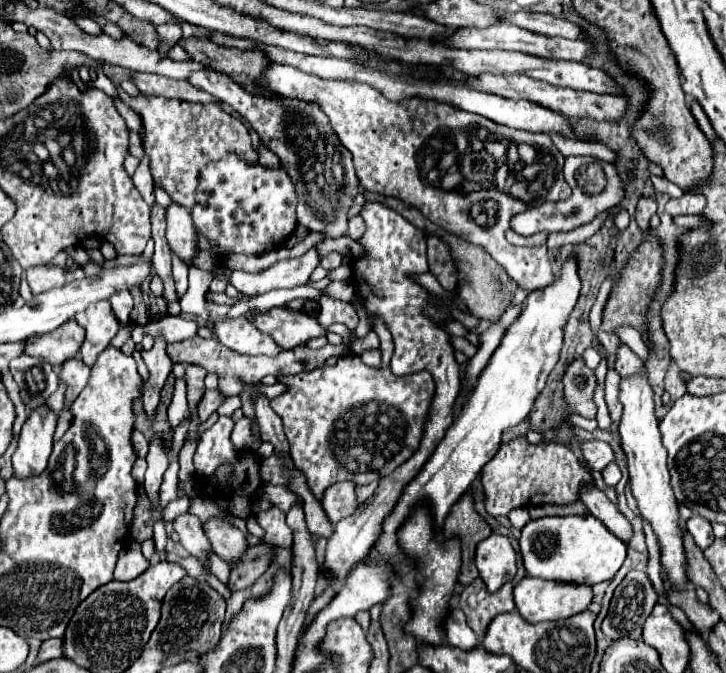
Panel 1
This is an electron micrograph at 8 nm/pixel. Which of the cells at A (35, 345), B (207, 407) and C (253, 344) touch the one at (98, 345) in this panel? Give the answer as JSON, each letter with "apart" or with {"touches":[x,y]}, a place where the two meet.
{"A":{"touches":[84,334]},"B":"apart","C":"apart"}

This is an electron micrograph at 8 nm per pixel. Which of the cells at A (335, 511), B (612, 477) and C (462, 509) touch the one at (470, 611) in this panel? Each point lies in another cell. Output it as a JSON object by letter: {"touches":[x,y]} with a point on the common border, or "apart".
{"A":"apart","B":"apart","C":{"touches":[470,582]}}

